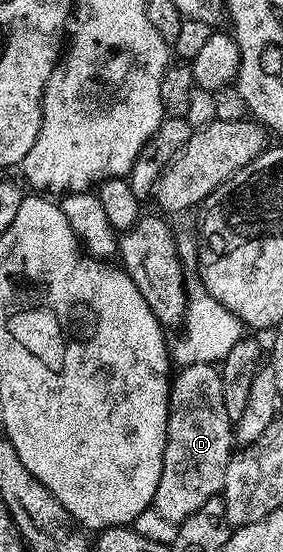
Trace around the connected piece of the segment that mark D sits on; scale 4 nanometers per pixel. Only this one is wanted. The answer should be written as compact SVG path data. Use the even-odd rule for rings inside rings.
M192 362L191 365L182 367L174 375L167 407L167 443L153 508L167 522L178 524L193 516L193 512L197 512L197 508L201 508L205 500L216 497L225 484L225 472L233 453L233 419L229 412L225 412L222 373L209 362Z

